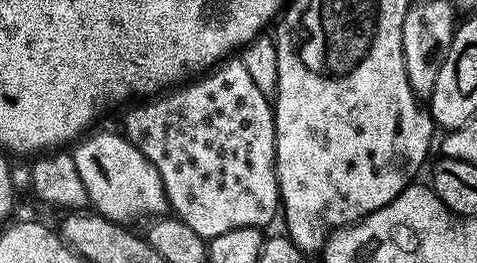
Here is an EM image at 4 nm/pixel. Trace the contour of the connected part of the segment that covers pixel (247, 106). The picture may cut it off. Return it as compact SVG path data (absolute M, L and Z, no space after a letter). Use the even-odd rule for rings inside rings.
M228 58L188 79L182 86L172 87L131 106L123 116L122 135L153 162L161 176L170 211L185 222L189 230L208 241L217 238L217 234L241 230L241 226L263 230L266 224L277 220L281 201L275 173L273 104L264 92L257 90L257 82L253 82L249 70L245 70L242 59Z

